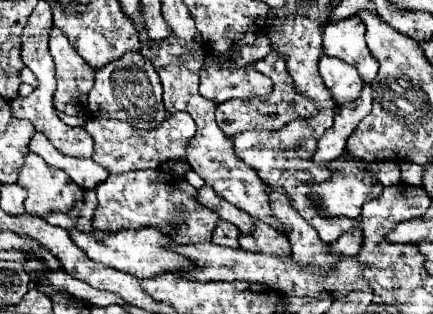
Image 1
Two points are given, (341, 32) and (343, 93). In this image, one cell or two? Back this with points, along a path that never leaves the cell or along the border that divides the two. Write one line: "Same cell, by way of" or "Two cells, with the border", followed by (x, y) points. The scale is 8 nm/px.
Two cells, with the border (323, 53), (333, 58), (339, 58), (339, 60), (351, 66), (355, 66), (364, 85)

